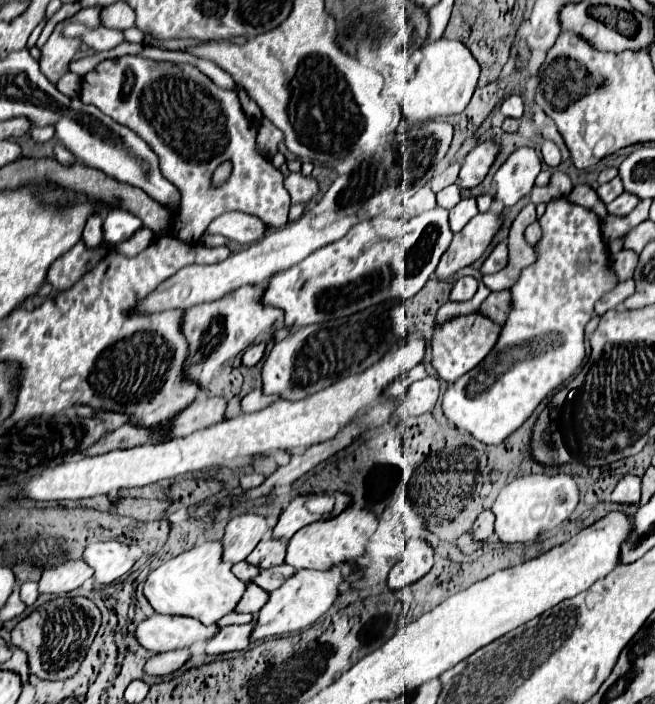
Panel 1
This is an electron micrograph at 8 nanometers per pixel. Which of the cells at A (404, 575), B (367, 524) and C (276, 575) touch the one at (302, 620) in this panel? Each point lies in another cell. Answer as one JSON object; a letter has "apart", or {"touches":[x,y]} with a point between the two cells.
{"A":"apart","B":{"touches":[317,569]},"C":{"touches":[283,583]}}

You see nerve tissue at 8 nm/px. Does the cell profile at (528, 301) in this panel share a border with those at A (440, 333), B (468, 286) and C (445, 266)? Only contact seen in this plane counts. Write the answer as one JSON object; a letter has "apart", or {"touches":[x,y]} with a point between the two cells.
{"A":{"touches":[482,360]},"B":"apart","C":"apart"}

